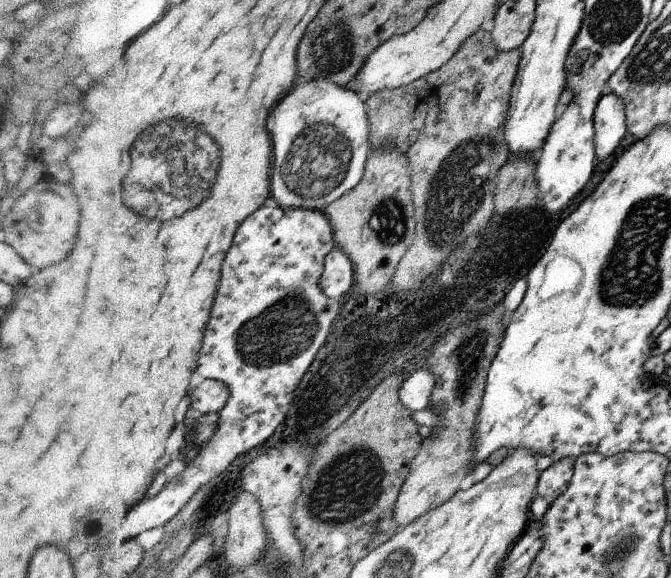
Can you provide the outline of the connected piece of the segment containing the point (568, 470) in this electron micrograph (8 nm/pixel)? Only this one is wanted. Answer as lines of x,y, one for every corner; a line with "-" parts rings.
562,458
558,462
553,463
543,471
543,478
540,479
538,490
542,498
551,501
558,498
565,488
568,486
577,458

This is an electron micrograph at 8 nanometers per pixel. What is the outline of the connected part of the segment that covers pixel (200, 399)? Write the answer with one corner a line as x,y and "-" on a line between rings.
205,379
190,395
191,406
203,415
221,414
228,406
232,393
226,382
216,379

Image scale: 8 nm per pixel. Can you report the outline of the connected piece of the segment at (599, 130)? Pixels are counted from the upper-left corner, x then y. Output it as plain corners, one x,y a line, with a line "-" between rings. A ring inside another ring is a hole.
608,90
599,100
595,126
596,152
599,153
600,160
606,160
610,154
615,154
628,132
624,100

